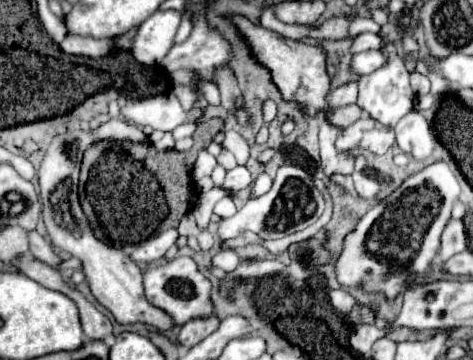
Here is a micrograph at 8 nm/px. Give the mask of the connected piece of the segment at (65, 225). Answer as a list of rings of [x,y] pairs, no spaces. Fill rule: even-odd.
[[[113,118],[105,124],[101,124],[97,130],[87,130],[87,132],[73,130],[73,132],[55,136],[39,166],[39,188],[41,188],[41,198],[43,198],[45,228],[51,236],[53,246],[67,250],[71,256],[77,256],[83,260],[83,272],[91,286],[91,294],[99,300],[101,306],[105,306],[113,314],[113,318],[119,324],[147,324],[147,326],[157,328],[159,332],[167,332],[171,328],[171,318],[167,318],[167,314],[163,314],[163,310],[159,310],[147,302],[139,266],[121,250],[99,242],[91,234],[91,226],[79,206],[77,180],[79,180],[81,158],[83,158],[83,152],[99,140],[143,142],[143,140],[147,140],[147,136],[141,132],[141,128],[137,128],[135,124],[129,124],[121,118]]]

